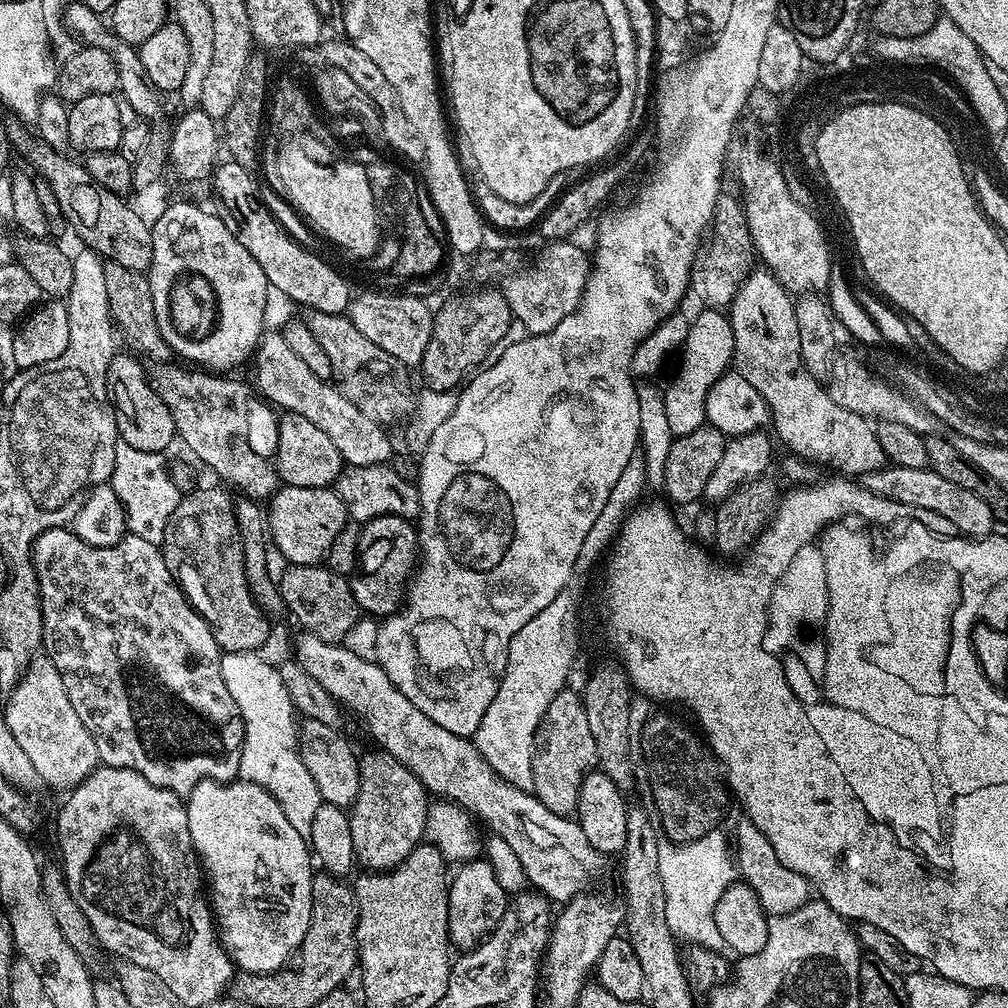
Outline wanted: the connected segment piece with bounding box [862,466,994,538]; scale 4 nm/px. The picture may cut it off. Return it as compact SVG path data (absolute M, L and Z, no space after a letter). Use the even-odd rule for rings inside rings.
M885 466L876 472L868 472L862 478L865 493L879 496L882 500L893 500L904 504L909 510L921 508L933 517L941 516L948 524L957 528L957 533L968 538L983 538L993 535L994 517L990 506L978 494L942 478L942 474L933 472L931 467L908 469Z

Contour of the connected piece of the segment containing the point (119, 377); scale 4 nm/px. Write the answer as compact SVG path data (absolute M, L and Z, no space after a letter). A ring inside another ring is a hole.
M124 350L117 351L116 356L110 358L110 370L106 370L108 397L112 399L112 407L116 410L116 428L120 432L120 440L134 446L134 450L163 453L164 448L170 447L172 440L177 439L174 418L166 402L162 402L156 393L146 368L144 372L139 364L141 361L135 355L127 354L132 355Z

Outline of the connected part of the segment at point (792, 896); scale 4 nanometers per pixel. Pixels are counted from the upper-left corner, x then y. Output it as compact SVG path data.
M740 818L736 824L736 840L734 836L734 863L738 869L738 876L743 883L758 894L758 902L768 913L769 917L790 914L807 904L810 899L810 881L802 878L788 864L782 862L778 854L774 854L774 846L770 846L770 838L753 820Z

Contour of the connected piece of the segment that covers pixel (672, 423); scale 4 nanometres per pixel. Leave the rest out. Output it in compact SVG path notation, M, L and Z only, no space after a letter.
M701 309L689 323L687 340L680 352L682 362L676 370L676 376L663 391L666 419L674 438L690 434L707 423L706 395L713 388L714 382L729 369L735 353L731 319L719 309Z

